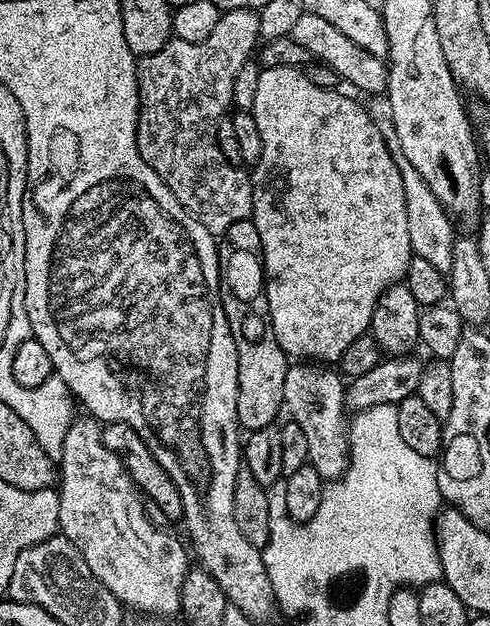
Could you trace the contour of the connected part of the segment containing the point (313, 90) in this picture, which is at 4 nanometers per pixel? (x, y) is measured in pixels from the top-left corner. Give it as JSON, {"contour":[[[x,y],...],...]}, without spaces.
{"contour":[[[265,67],[265,68],[262,68],[262,70],[260,70],[260,71],[259,71],[259,72],[258,72],[258,73],[259,73],[259,74],[260,74],[260,75],[259,75],[259,76],[257,76],[257,77],[256,77],[256,79],[255,79],[255,96],[253,96],[253,97],[252,97],[252,99],[251,99],[251,104],[249,104],[249,110],[250,110],[250,112],[251,112],[251,114],[252,114],[252,115],[254,115],[254,116],[255,116],[255,120],[256,120],[256,121],[257,121],[257,129],[258,129],[258,130],[259,130],[259,131],[260,131],[260,132],[261,132],[261,157],[260,157],[260,158],[259,158],[259,160],[257,160],[257,162],[256,162],[256,163],[255,163],[255,164],[254,164],[254,165],[253,165],[253,166],[252,166],[252,167],[251,167],[251,168],[250,168],[250,171],[249,171],[249,174],[250,174],[250,176],[251,176],[251,188],[252,188],[252,189],[253,189],[253,209],[252,209],[252,210],[251,210],[251,217],[250,217],[250,220],[251,220],[251,222],[253,222],[253,223],[255,223],[255,225],[256,225],[256,227],[257,227],[257,234],[258,234],[258,236],[259,236],[259,238],[260,238],[260,249],[261,249],[261,251],[262,251],[262,263],[263,263],[263,273],[264,273],[264,276],[265,276],[265,300],[266,300],[266,307],[267,307],[267,318],[268,318],[268,320],[269,320],[269,322],[270,322],[270,328],[271,328],[271,333],[272,333],[272,334],[274,334],[274,335],[275,335],[275,339],[276,339],[276,341],[277,341],[277,342],[279,342],[279,347],[280,347],[280,348],[281,348],[281,350],[283,350],[283,352],[284,352],[284,353],[285,353],[285,354],[287,354],[287,355],[288,355],[288,357],[290,357],[290,358],[291,358],[291,359],[292,359],[292,360],[295,360],[295,361],[318,361],[318,362],[319,362],[319,363],[320,363],[320,364],[323,364],[323,365],[335,365],[335,364],[338,364],[338,361],[339,361],[339,358],[340,358],[340,357],[341,357],[341,353],[345,353],[345,349],[349,349],[349,344],[351,344],[351,343],[352,343],[352,342],[353,342],[353,341],[357,341],[357,337],[361,337],[361,336],[362,336],[362,335],[365,335],[365,334],[368,334],[368,331],[369,331],[369,328],[370,328],[370,326],[371,326],[371,318],[372,318],[372,317],[373,317],[373,309],[374,309],[374,308],[375,308],[375,306],[376,306],[376,305],[377,305],[377,301],[378,301],[378,300],[379,300],[379,298],[380,298],[380,297],[381,297],[381,293],[385,293],[385,289],[389,289],[389,288],[390,288],[390,287],[392,287],[392,285],[393,285],[393,284],[395,284],[395,283],[401,283],[401,282],[404,282],[404,280],[406,280],[406,278],[407,278],[407,270],[408,270],[408,269],[409,269],[409,261],[410,261],[410,260],[411,260],[411,256],[412,256],[412,253],[411,253],[411,246],[410,246],[410,245],[409,245],[409,221],[408,221],[408,220],[406,220],[406,218],[405,218],[405,191],[404,191],[404,189],[403,189],[403,186],[402,186],[402,185],[401,185],[401,173],[400,173],[400,172],[399,172],[399,164],[398,164],[398,162],[397,162],[397,159],[396,159],[396,156],[395,156],[395,155],[394,155],[394,154],[393,154],[393,151],[392,151],[392,155],[393,155],[393,156],[391,156],[391,151],[390,151],[390,149],[389,149],[389,148],[387,148],[387,143],[386,143],[386,141],[385,141],[385,140],[383,140],[383,135],[382,135],[382,133],[381,133],[381,132],[379,132],[379,127],[378,127],[378,125],[377,125],[377,124],[375,124],[375,123],[374,123],[374,121],[373,121],[373,120],[371,120],[371,115],[370,115],[370,113],[369,113],[369,112],[367,112],[367,111],[366,111],[366,109],[365,109],[365,108],[363,108],[363,107],[362,107],[362,105],[361,105],[361,104],[359,104],[359,103],[358,103],[358,101],[357,101],[357,100],[355,100],[355,99],[350,99],[350,97],[349,97],[349,96],[347,96],[347,95],[342,95],[342,93],[341,93],[341,92],[342,92],[342,90],[339,90],[339,89],[336,89],[336,90],[334,90],[334,91],[326,91],[326,90],[325,90],[325,89],[321,89],[321,85],[313,85],[313,81],[309,81],[309,77],[308,77],[308,76],[307,76],[307,73],[306,73],[306,70],[303,70],[303,69],[300,69],[300,68],[297,68],[297,67]]]}

